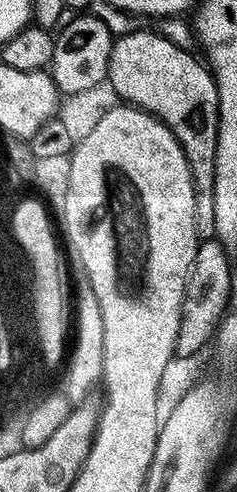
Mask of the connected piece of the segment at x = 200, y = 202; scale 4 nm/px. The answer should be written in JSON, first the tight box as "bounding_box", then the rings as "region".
{"bounding_box":[107,27,220,227],"region":[[[137,27],[133,33],[119,34],[112,42],[110,51],[110,63],[108,64],[107,84],[117,93],[121,102],[135,105],[138,109],[145,109],[146,112],[157,117],[161,123],[168,128],[178,139],[182,151],[188,160],[188,166],[192,172],[192,182],[196,188],[196,224],[200,227],[211,226],[214,219],[214,155],[218,143],[218,123],[220,112],[218,111],[218,91],[216,80],[212,77],[211,68],[199,56],[192,54],[183,45],[170,43],[158,31],[152,33],[144,27]]]}

